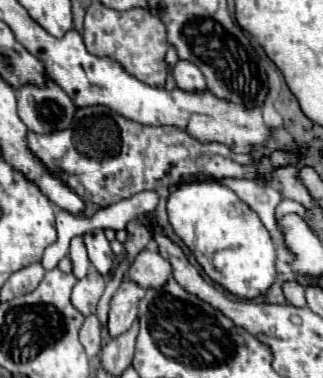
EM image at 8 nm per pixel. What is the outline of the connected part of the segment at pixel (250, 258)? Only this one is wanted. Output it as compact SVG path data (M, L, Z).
M219 183L181 185L167 201L169 223L175 235L195 255L205 275L241 299L265 295L275 283L275 245L257 213L243 203L229 187Z

